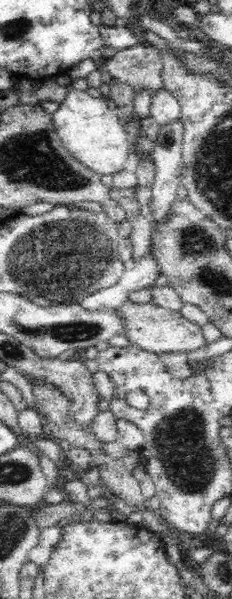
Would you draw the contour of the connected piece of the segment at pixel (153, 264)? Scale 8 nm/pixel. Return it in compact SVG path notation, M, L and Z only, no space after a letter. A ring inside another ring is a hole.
M151 245L144 257L131 261L125 266L123 275L111 287L111 290L97 290L95 293L86 295L80 304L91 309L99 309L104 306L122 307L131 291L147 288L162 274L161 264L156 259L153 254L153 245Z

